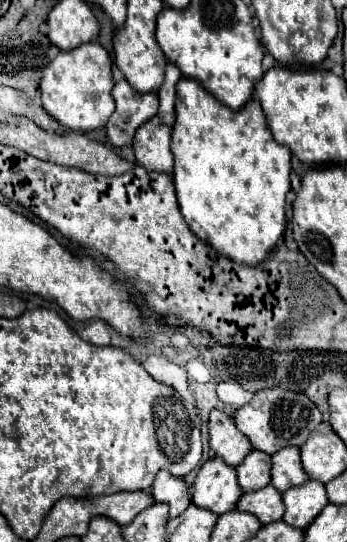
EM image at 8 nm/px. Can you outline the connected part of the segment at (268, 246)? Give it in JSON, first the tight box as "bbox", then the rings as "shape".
{"bbox":[171,78,291,264],"shape":[[[181,78],[177,82],[171,152],[175,158],[173,182],[179,208],[193,234],[239,264],[261,264],[285,230],[285,198],[291,188],[291,152],[273,140],[259,100],[253,98],[241,110],[231,110],[209,94],[199,80]]]}

